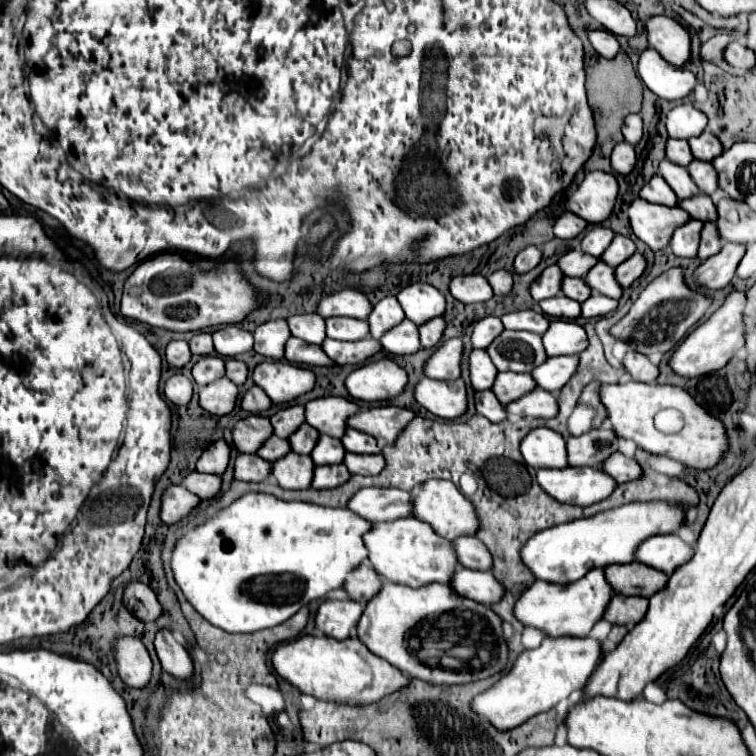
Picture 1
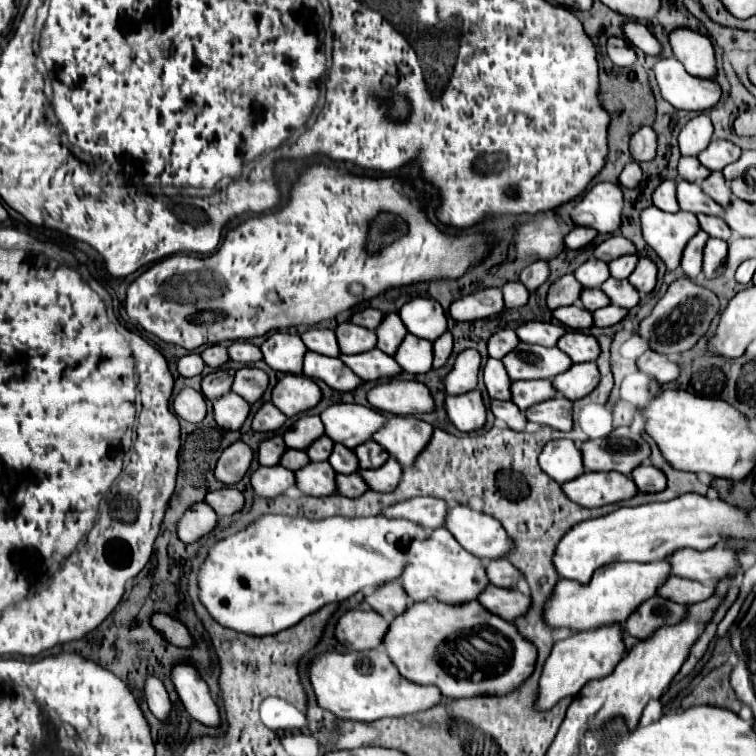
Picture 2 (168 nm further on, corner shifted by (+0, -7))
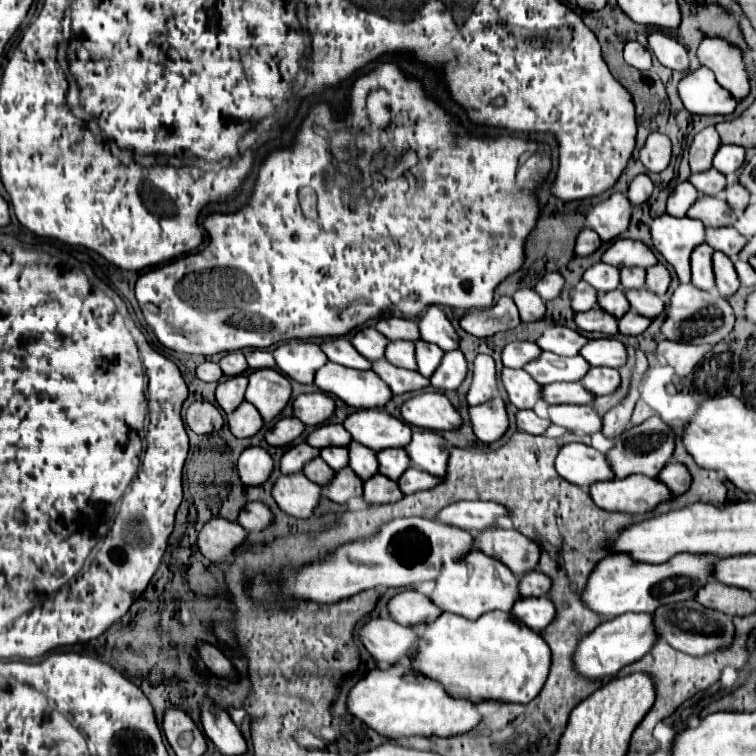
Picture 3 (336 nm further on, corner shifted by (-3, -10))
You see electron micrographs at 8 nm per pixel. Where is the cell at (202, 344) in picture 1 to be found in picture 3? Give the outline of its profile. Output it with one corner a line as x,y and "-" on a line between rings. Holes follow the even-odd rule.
232,351
232,353
226,353
220,361
218,361
220,369
224,371
226,377
234,377
234,375
240,375
248,369
248,363
242,355
242,351

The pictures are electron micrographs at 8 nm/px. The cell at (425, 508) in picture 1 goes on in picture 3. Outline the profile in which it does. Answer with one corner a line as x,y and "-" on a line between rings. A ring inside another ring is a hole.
486,527
484,531
478,531
472,535
472,547
478,551
484,551
490,557
496,557
502,561
516,577
524,575
526,571
536,569
540,547
528,539
526,535
518,533
516,529
498,529
498,527

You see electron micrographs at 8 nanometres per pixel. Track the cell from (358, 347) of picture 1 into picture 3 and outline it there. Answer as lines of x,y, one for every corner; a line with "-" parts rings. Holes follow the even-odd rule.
386,359
372,361
372,371
392,389
394,395
402,395
406,391
418,391
418,389
430,385
430,381
424,379
418,371
408,371
408,369
394,367

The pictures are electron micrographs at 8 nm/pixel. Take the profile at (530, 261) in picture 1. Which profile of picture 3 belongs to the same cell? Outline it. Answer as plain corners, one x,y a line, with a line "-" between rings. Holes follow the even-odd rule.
552,271
552,273
546,273
546,275
536,283
534,289
536,289
536,293
538,293
544,301
548,301
548,299
558,297
562,285
564,285
562,275
560,275
558,271

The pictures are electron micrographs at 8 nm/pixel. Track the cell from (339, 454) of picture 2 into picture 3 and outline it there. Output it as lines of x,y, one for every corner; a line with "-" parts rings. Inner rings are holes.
352,441
348,445
350,451
350,459
348,459
348,467
364,481
368,477
372,477
378,471
378,461
376,461
376,451

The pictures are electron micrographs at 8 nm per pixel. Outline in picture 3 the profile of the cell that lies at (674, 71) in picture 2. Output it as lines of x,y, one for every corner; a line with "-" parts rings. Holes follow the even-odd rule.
706,67
688,71
678,81
678,95
694,115
730,115
736,107
736,99
716,83
714,73

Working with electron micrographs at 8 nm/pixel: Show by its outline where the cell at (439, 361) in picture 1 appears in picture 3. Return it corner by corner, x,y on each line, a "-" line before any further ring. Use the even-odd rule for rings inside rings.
478,355
474,359
474,371
472,371
472,383
466,393
468,405
486,403
496,393
496,365
490,355

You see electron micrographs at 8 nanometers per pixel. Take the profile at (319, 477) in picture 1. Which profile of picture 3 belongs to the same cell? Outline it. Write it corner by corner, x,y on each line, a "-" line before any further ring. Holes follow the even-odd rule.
372,475
370,479
366,479
362,483
364,487
364,501
370,503
370,505
376,505
376,503
392,503
392,501
398,501
402,497
396,481
384,477
384,475

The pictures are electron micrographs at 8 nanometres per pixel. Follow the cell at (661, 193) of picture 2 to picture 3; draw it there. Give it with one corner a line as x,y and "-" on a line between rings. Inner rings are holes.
684,181
680,185
676,185
676,189
672,191
672,195
668,197
666,203
666,213
672,217
684,217
688,207
698,199
698,191
692,183

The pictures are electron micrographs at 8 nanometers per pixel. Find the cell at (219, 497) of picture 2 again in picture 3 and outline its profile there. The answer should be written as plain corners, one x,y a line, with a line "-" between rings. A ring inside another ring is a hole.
246,501
246,505
244,505
242,511
238,513
238,523
240,523
246,531
260,531
260,529
264,529
270,521
272,521
270,509
268,509
264,503
260,503
260,501

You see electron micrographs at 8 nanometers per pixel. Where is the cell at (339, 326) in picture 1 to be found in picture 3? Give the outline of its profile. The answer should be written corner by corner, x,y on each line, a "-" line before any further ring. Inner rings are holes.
362,325
352,335
350,343
356,347
356,351
360,351
360,355
364,355
370,361
376,361
376,359
384,357
384,349
388,345
388,339
384,335
380,335
372,325

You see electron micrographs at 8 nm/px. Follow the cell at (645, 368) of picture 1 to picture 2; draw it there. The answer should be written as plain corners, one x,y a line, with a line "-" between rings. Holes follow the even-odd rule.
647,350
639,360
637,360
637,366
641,372
647,372
651,374
657,382
661,384
667,384
667,382
673,382
679,378
679,364
671,362
669,358
661,356
659,352
655,350

